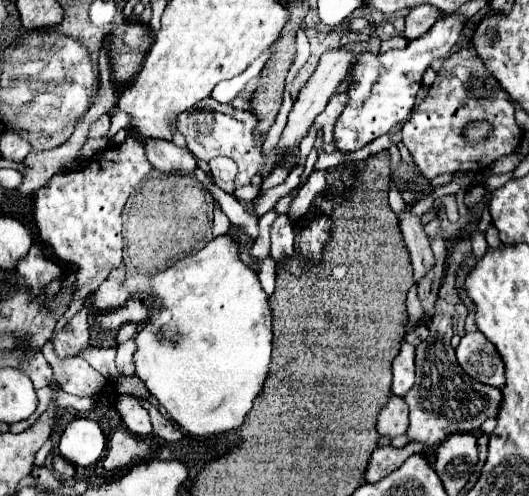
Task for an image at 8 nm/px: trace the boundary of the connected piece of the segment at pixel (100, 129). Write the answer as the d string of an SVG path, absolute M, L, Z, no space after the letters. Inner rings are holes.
M106 113L94 123L94 127L90 129L90 137L98 139L98 137L106 137L108 133L110 133L110 115Z

